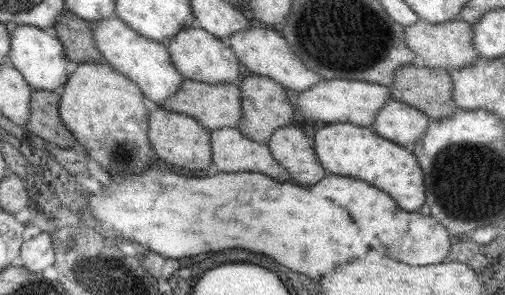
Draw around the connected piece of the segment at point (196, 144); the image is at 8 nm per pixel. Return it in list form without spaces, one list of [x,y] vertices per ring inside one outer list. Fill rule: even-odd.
[[[150,106],[148,113],[148,138],[156,158],[162,158],[168,164],[182,166],[188,170],[202,170],[211,162],[211,144],[209,131],[191,117],[175,114],[162,108]]]

